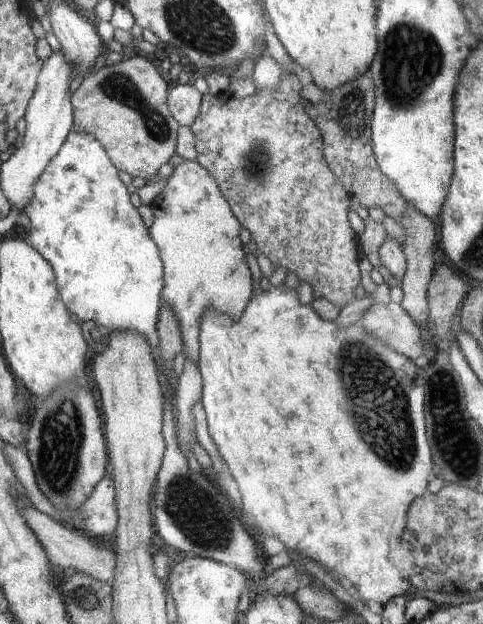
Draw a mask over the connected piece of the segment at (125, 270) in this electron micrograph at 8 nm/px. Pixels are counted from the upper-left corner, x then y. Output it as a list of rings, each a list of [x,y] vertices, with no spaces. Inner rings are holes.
[[[72,131],[59,153],[45,166],[32,187],[32,198],[22,209],[29,218],[29,230],[21,232],[26,241],[51,266],[59,297],[70,314],[82,321],[95,322],[109,333],[131,332],[140,335],[151,348],[164,385],[174,386],[177,375],[160,361],[157,331],[162,308],[164,267],[155,242],[149,235],[138,209],[130,202],[129,190],[107,157],[103,146],[90,135]],[[166,371],[169,372],[165,376]]]

